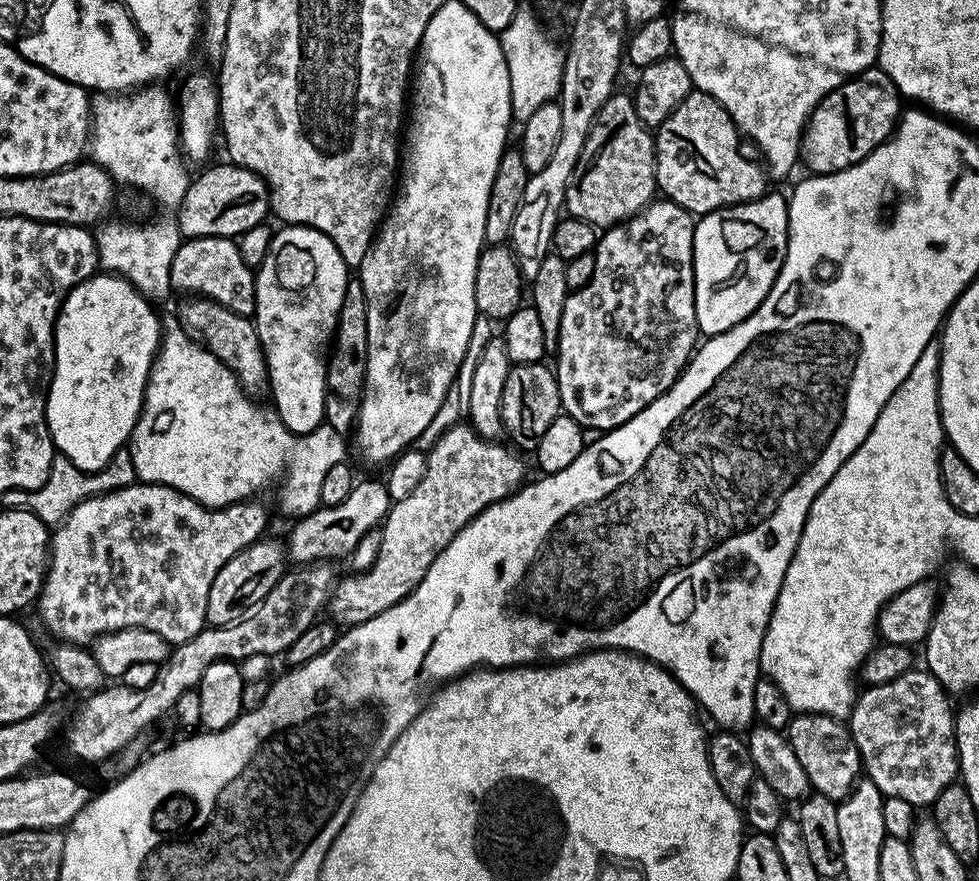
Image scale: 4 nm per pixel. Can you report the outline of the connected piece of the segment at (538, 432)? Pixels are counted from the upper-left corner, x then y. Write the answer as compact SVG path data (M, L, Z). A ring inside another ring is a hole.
M547 363L512 364L506 374L506 390L502 390L502 422L504 432L513 440L517 449L535 450L538 442L542 442L542 434L546 434L550 422L561 415L560 395L555 371L547 368Z

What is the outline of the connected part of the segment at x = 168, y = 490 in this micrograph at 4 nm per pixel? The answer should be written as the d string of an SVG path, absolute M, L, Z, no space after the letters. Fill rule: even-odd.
M143 482L134 483L113 492L103 492L101 496L86 498L78 506L74 506L71 514L55 525L51 533L48 566L38 597L41 622L53 632L53 637L57 641L81 646L91 645L97 636L105 636L107 632L117 632L123 628L154 630L154 634L162 634L172 646L186 643L190 638L194 638L194 634L198 634L198 630L206 627L208 618L206 602L210 598L210 586L214 586L214 578L218 578L218 570L222 570L222 566L226 566L226 562L230 562L230 558L237 556L243 548L250 547L265 535L264 527L268 524L268 512L258 501L259 499L249 498L238 504L228 504L225 508L213 510L165 484Z

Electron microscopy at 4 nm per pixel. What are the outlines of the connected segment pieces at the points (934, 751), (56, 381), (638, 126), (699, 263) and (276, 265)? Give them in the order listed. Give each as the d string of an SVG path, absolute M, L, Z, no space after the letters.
M927 670L907 672L894 678L894 682L865 687L857 695L850 717L852 738L860 751L867 779L878 786L885 798L902 798L902 802L910 802L913 808L923 810L935 804L942 790L957 783L960 754L956 749L956 717L951 702L949 693Z
M97 274L90 280L83 280L64 300L60 307L60 315L56 318L56 361L52 363L52 381L48 384L48 401L44 404L44 417L48 423L48 432L52 435L52 447L59 455L64 456L78 470L83 472L101 472L114 458L119 448L125 447L132 439L132 431L140 417L144 405L144 391L148 385L148 375L152 363L156 360L156 352L160 349L162 327L156 317L157 310L142 293L120 275Z
M623 90L613 92L596 115L590 134L586 138L586 146L582 146L582 154L578 158L578 166L566 186L564 208L573 220L585 220L597 230L607 230L635 216L644 209L657 195L656 186L656 141L653 133L645 128L638 118L635 99Z
M765 194L757 198L757 200L747 200L745 204L731 204L729 208L719 208L713 212L699 217L694 224L694 238L692 239L692 269L694 270L694 306L696 307L696 317L698 318L698 326L701 333L705 337L717 336L726 330L730 330L738 322L742 322L753 310L762 303L766 298L766 294L770 294L770 290L774 286L774 282L780 273L780 267L784 261L784 255L788 249L788 201L782 195L771 196Z
M301 224L281 227L281 232L271 237L268 252L264 256L264 261L260 263L256 273L256 314L254 323L256 325L257 338L263 348L264 357L268 364L268 383L270 392L272 390L272 400L276 403L275 415L285 426L296 436L305 436L325 423L324 419L324 391L326 390L326 374L328 373L328 357L330 355L330 345L336 334L336 323L338 322L338 310L342 310L342 298L346 294L346 286L350 279L350 269L348 263L342 258L338 246L326 234L322 234L313 228L304 228Z

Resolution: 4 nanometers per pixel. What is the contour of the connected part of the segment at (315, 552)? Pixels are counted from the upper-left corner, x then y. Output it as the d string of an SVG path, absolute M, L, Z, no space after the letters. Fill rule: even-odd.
M361 479L338 506L319 507L308 516L295 521L292 533L286 539L286 556L293 565L303 566L317 562L336 562L339 556L351 557L352 551L362 541L362 536L372 529L379 529L388 517L394 501L383 479Z

